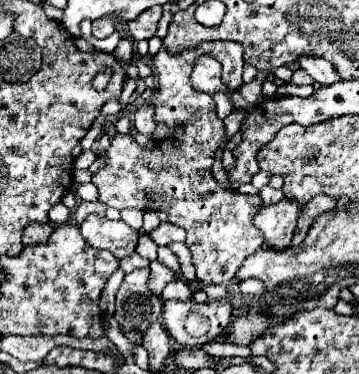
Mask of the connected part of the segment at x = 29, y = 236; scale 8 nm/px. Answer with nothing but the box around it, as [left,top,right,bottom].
[22,224,54,244]

